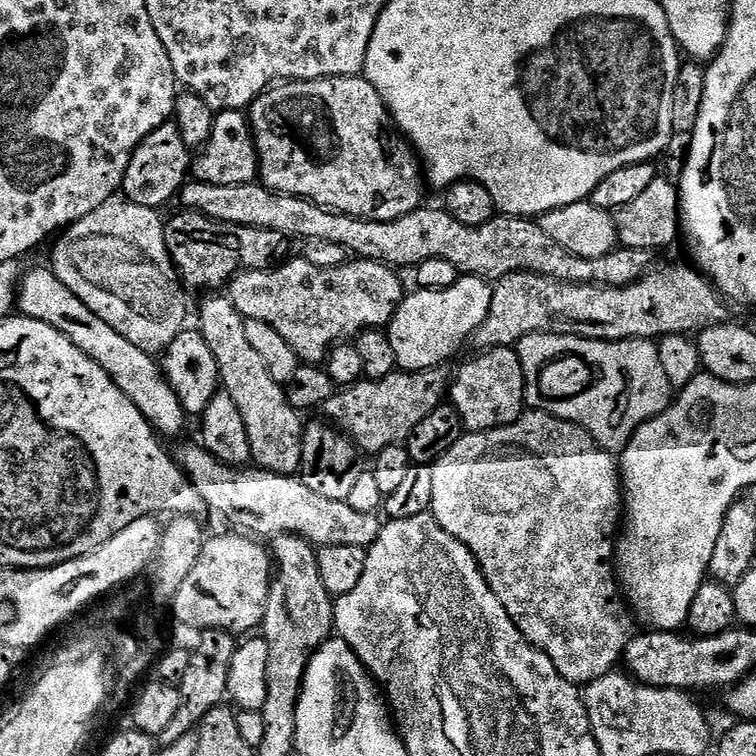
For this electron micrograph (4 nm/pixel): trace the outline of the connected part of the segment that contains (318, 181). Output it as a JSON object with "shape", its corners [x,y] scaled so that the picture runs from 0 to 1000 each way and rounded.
{"shape":[[[480,99],[366,108],[339,130],[325,152],[344,210],[343,237],[360,254],[398,259],[427,275],[500,294],[532,288],[562,269],[563,233],[557,213],[529,171],[521,167],[501,116]]]}

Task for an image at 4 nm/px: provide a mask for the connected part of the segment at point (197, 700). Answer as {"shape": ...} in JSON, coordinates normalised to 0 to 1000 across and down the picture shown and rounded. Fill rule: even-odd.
{"shape":[[[272,831],[261,841],[265,843],[259,847],[259,857],[253,858],[251,886],[246,886],[243,896],[235,901],[241,922],[238,938],[235,944],[230,944],[225,960],[220,960],[220,966],[214,966],[214,971],[209,976],[212,989],[224,989],[241,975],[255,972],[257,964],[269,959],[272,944],[278,944],[278,939],[292,935],[302,919],[304,876],[310,876],[313,843],[292,831]]]}

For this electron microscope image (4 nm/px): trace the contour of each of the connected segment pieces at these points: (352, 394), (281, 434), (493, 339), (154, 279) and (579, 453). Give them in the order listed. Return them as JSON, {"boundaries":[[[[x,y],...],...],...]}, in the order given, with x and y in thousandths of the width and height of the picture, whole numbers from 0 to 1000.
{"boundaries":[[[[525,489],[504,503],[478,501],[446,517],[426,537],[433,554],[464,577],[481,601],[511,595],[511,590],[534,587],[541,574],[582,534],[589,533],[595,503],[582,489],[536,492]]],[[[280,389],[272,396],[265,407],[265,429],[262,429],[274,456],[283,467],[284,478],[288,479],[292,509],[295,515],[310,526],[315,544],[320,546],[320,558],[325,558],[325,579],[331,585],[333,608],[343,618],[354,624],[366,624],[374,630],[390,630],[397,623],[399,611],[399,590],[402,582],[402,562],[398,546],[389,537],[384,537],[381,521],[374,509],[366,507],[352,487],[352,481],[343,467],[332,460],[325,448],[324,419],[307,402],[306,397],[294,389]]],[[[889,349],[885,354],[869,353],[866,357],[858,357],[852,361],[847,369],[836,376],[829,376],[819,381],[806,376],[755,376],[751,370],[735,370],[730,365],[713,365],[710,360],[681,360],[673,365],[665,365],[663,370],[655,372],[652,380],[652,399],[648,402],[647,418],[627,443],[627,454],[631,462],[644,463],[648,460],[665,460],[668,458],[681,458],[688,454],[693,444],[701,444],[705,439],[738,439],[742,444],[769,444],[776,450],[860,450],[866,451],[869,447],[877,447],[884,443],[918,442],[927,434],[935,434],[938,429],[946,429],[956,425],[959,393],[952,390],[951,381],[931,364],[930,360],[919,353],[909,354],[905,349]]],[[[163,262],[142,265],[130,278],[114,283],[107,291],[99,291],[73,313],[74,324],[69,328],[69,345],[66,353],[69,361],[135,426],[151,431],[167,452],[177,452],[183,463],[200,466],[202,468],[216,467],[218,460],[235,447],[238,439],[245,438],[243,422],[249,418],[249,402],[243,398],[245,377],[241,374],[238,361],[228,349],[225,336],[217,331],[212,333],[212,354],[190,335],[190,328],[217,328],[217,298],[218,292],[212,291],[213,282],[204,275],[171,270]]],[[[713,542],[694,544],[679,561],[671,561],[663,566],[649,566],[646,571],[619,571],[610,577],[608,583],[585,606],[571,615],[574,622],[574,659],[571,660],[570,679],[606,717],[611,717],[624,729],[627,738],[635,745],[635,757],[643,765],[651,784],[664,796],[669,812],[685,828],[700,849],[709,857],[714,857],[733,876],[735,885],[746,893],[757,905],[776,907],[783,901],[796,897],[804,889],[816,882],[815,878],[827,872],[831,851],[839,840],[839,815],[833,808],[817,771],[815,759],[815,717],[817,705],[823,697],[823,679],[825,675],[825,652],[817,608],[811,599],[799,597],[780,573],[765,561],[757,561],[753,556],[741,556],[737,550],[729,550],[726,545]]]]}

